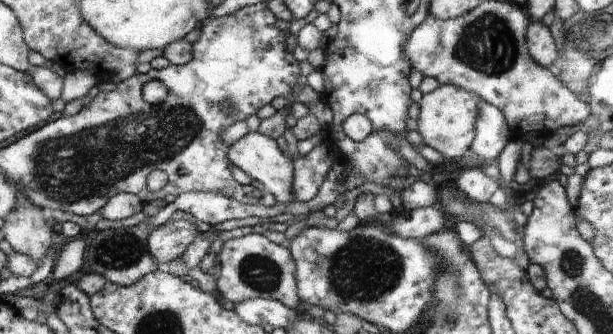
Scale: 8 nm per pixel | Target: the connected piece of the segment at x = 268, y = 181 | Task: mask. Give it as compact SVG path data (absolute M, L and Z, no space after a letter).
M253 129L236 140L234 144L229 145L228 158L234 164L244 170L250 178L258 180L266 192L272 194L276 202L290 204L294 201L292 196L292 176L295 176L295 166L292 166L292 160L278 148L278 144L272 138L266 138L257 130Z

